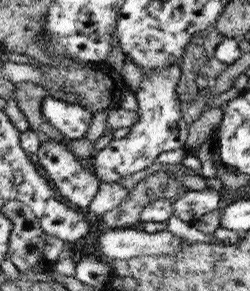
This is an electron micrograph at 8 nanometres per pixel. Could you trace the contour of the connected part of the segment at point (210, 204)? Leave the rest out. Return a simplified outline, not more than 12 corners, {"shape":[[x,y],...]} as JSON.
{"shape":[[188,190],[172,203],[179,220],[194,224],[224,205],[220,192]]}

